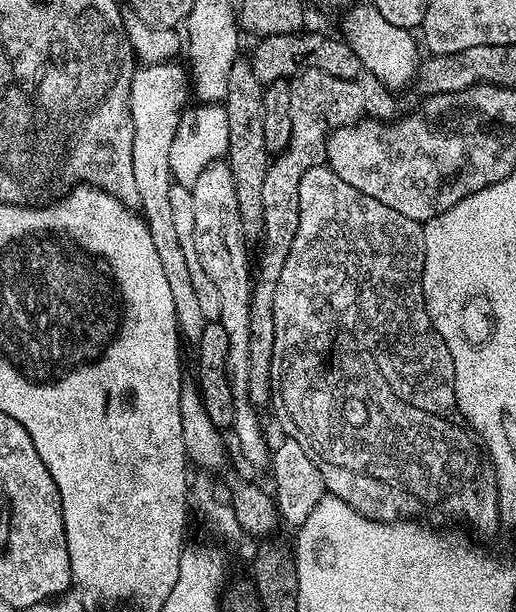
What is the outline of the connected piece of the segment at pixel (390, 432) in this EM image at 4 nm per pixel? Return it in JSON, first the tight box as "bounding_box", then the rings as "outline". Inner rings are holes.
{"bounding_box":[270,166,498,522],"outline":[[[321,166],[308,169],[300,178],[299,184],[299,226],[296,230],[298,239],[294,242],[294,250],[289,255],[289,264],[280,271],[278,281],[276,282],[276,294],[274,304],[274,314],[276,322],[275,345],[272,347],[272,374],[270,382],[272,385],[272,408],[278,411],[278,424],[286,431],[287,437],[293,438],[300,442],[300,447],[304,450],[304,454],[308,454],[308,458],[312,458],[312,462],[316,465],[316,470],[320,470],[320,474],[326,483],[326,490],[329,495],[339,496],[344,502],[348,502],[348,506],[352,506],[354,510],[362,516],[367,516],[369,520],[381,520],[390,522],[395,519],[394,508],[446,508],[442,512],[442,516],[446,520],[454,520],[458,516],[458,508],[466,511],[466,516],[470,520],[474,520],[478,516],[478,508],[497,509],[498,506],[498,485],[494,482],[494,464],[490,460],[490,454],[486,450],[486,445],[476,434],[476,430],[466,420],[466,413],[458,408],[458,403],[454,397],[454,367],[452,366],[452,354],[448,354],[448,346],[438,337],[438,332],[432,326],[430,315],[426,309],[424,302],[424,292],[422,290],[422,271],[424,270],[424,234],[422,233],[423,225],[419,221],[412,218],[404,218],[404,214],[399,214],[397,210],[392,210],[392,206],[384,206],[384,202],[376,202],[376,198],[368,198],[368,194],[360,194],[360,190],[356,190],[356,186],[348,186],[348,182],[344,182],[344,178],[340,178],[328,166]]]}

